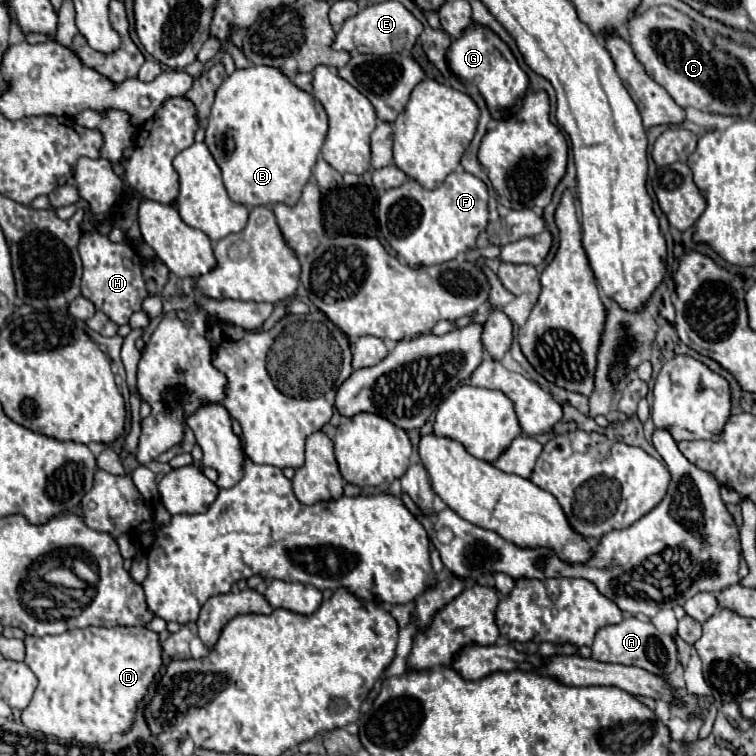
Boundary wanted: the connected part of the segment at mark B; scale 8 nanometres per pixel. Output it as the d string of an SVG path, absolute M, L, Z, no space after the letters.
M272 66L236 68L216 90L212 112L206 120L206 146L222 170L224 186L234 202L248 208L278 204L296 204L304 184L312 176L322 142L328 132L328 116L322 104L310 94L300 90L288 76Z

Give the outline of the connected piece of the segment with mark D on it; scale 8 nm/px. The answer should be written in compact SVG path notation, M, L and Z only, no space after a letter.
M114 626L114 628L74 628L60 636L26 636L24 664L36 674L38 686L30 704L22 710L20 720L26 728L58 740L76 740L82 744L104 744L114 734L132 728L138 704L146 696L154 676L162 666L162 646L156 632L146 626Z

